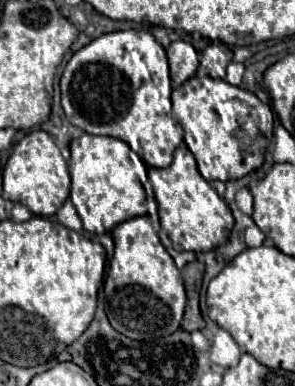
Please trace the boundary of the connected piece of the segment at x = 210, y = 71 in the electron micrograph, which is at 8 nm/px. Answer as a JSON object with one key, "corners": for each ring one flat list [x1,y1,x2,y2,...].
{"corners":[[219,41,212,42,201,53,199,75,224,79,227,65,232,60,232,52,222,45,224,44]]}

